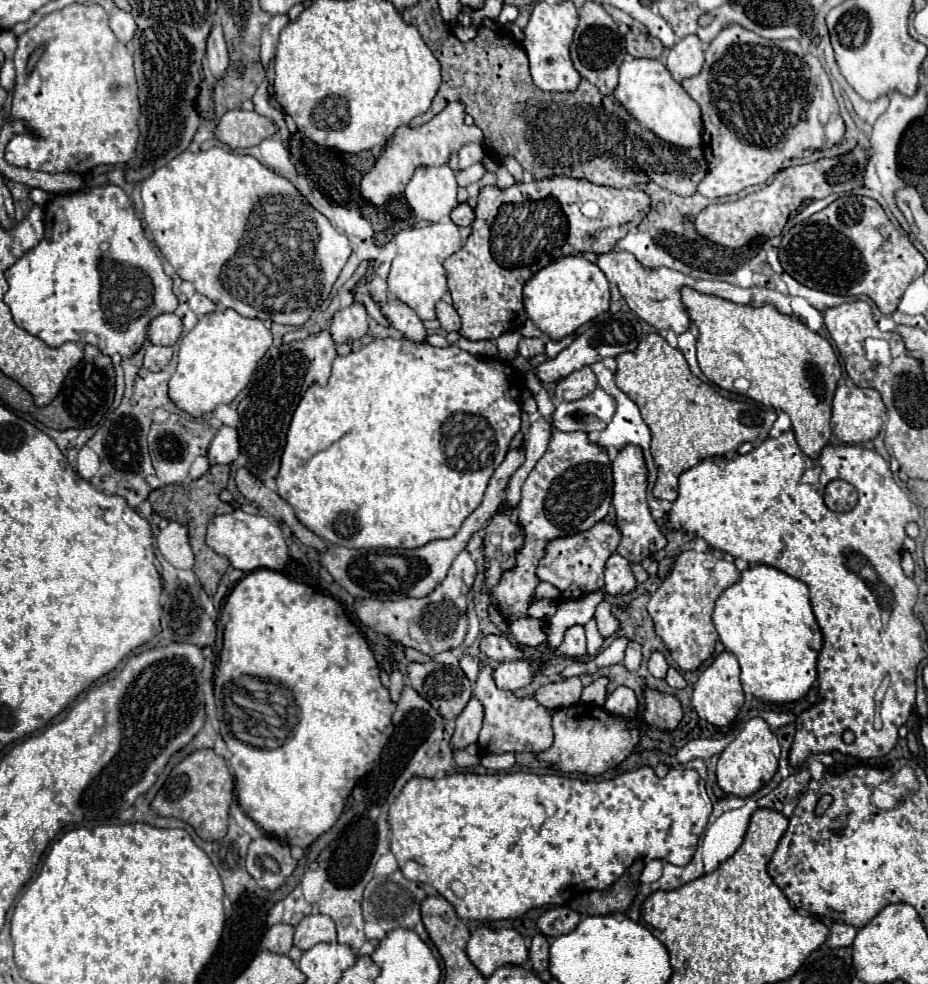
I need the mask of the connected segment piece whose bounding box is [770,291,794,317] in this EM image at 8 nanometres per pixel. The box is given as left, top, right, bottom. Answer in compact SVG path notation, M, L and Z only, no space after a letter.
M770 291L770 293L772 293L772 307L776 307L780 313L792 317L794 313L792 313L792 309L790 309L790 299L788 299L786 295L778 293L778 291Z

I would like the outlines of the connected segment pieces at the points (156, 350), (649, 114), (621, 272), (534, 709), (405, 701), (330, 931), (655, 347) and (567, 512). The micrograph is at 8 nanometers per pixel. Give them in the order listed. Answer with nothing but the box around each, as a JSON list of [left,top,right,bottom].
[[144,345,172,371],[614,59,702,147],[598,251,754,333],[474,665,556,755],[392,685,430,725],[294,915,336,951],[614,333,778,501],[490,428,612,623]]

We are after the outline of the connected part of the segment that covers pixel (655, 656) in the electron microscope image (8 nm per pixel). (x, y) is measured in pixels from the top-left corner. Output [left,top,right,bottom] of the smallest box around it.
[648,653,668,679]

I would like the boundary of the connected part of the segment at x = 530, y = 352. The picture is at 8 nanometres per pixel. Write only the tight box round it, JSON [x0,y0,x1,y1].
[518,337,548,359]

